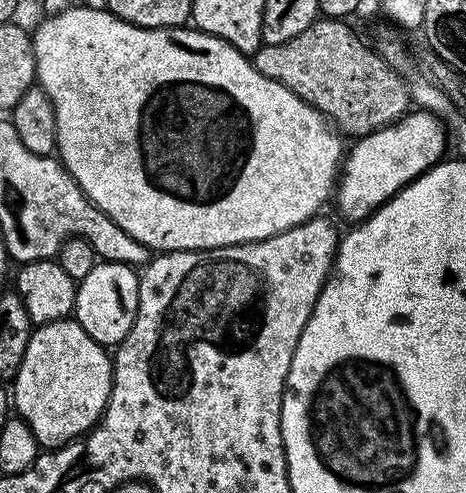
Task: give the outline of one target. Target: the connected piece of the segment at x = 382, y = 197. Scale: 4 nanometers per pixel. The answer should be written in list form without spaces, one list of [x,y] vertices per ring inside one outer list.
[[[416,109],[404,114],[396,123],[359,138],[353,145],[355,146],[353,148],[351,146],[345,156],[334,199],[338,201],[338,207],[349,220],[348,222],[359,223],[364,221],[374,209],[384,205],[394,194],[404,189],[414,178],[420,177],[426,170],[439,164],[445,156],[445,147],[448,147],[448,131],[439,117]]]

